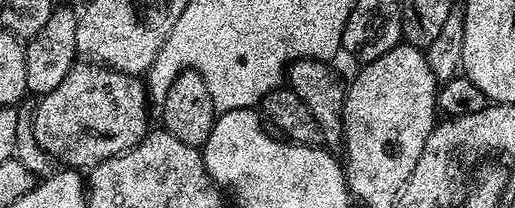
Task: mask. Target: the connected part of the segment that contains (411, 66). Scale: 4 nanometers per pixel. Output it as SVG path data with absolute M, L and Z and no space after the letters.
M400 42L393 50L381 54L381 58L368 60L360 68L363 69L352 78L351 84L349 80L349 83L346 85L343 98L343 142L341 151L343 151L344 156L342 156L343 171L347 174L351 174L351 171L355 168L354 162L351 161L355 156L355 148L412 148L412 150L418 153L421 150L425 150L425 142L429 142L429 134L433 131L437 123L437 81L433 70L430 69L429 62L427 61L427 54L424 49L414 48L412 44Z

